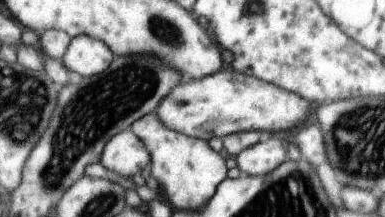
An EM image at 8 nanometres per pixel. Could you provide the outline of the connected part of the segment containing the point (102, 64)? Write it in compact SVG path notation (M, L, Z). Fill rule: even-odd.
M83 34L73 39L64 63L83 78L92 78L109 71L117 56L104 40Z

